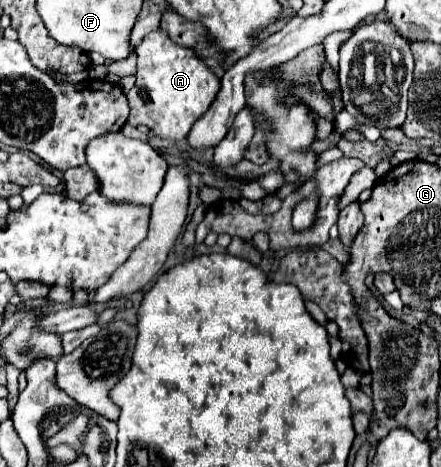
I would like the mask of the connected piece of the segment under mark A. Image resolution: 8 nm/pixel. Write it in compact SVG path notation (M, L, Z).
M154 30L146 34L142 42L136 46L136 54L138 54L138 74L136 74L136 86L128 92L128 104L130 104L128 124L150 126L154 134L170 142L186 138L192 124L208 110L208 104L214 102L220 90L220 78L198 58L198 54L192 48L172 42L164 30Z

